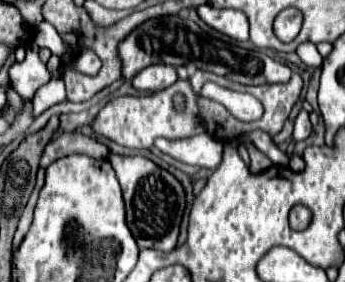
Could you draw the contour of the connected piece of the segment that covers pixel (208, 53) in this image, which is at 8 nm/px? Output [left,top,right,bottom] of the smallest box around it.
[120,17,292,85]

